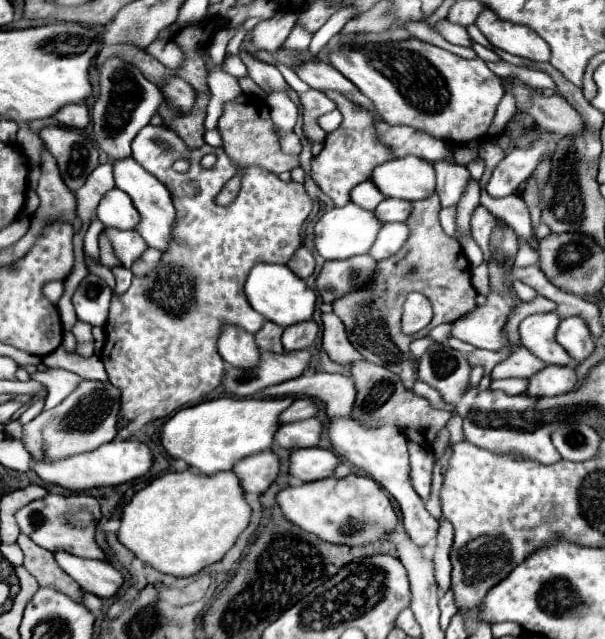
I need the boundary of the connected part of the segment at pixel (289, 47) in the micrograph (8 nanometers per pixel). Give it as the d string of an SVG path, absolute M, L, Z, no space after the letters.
M294 27L292 33L288 35L288 39L284 41L282 49L286 49L286 51L306 51L310 39L312 39L312 35L308 31L304 31L302 27Z

